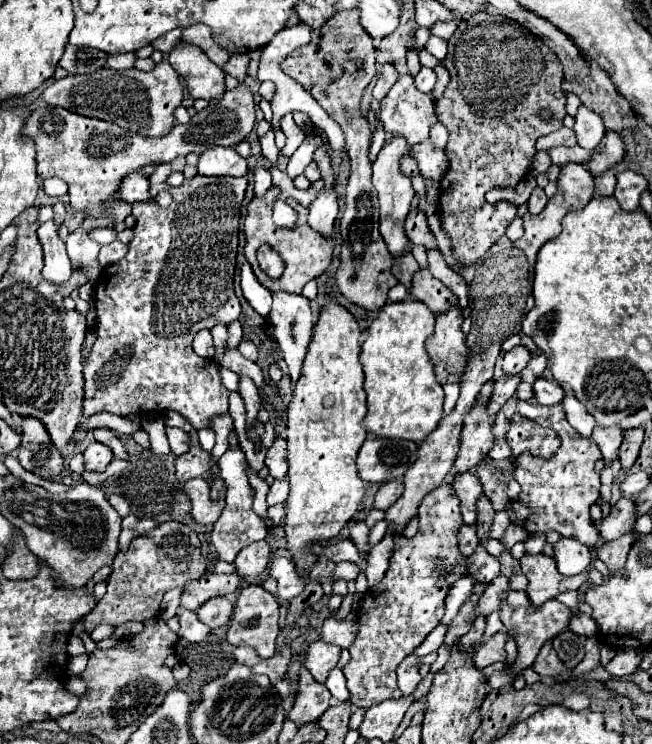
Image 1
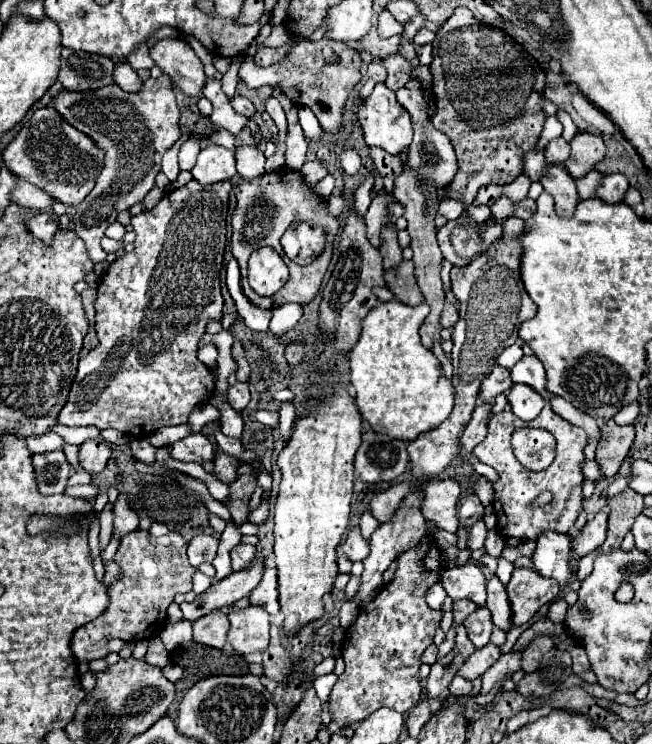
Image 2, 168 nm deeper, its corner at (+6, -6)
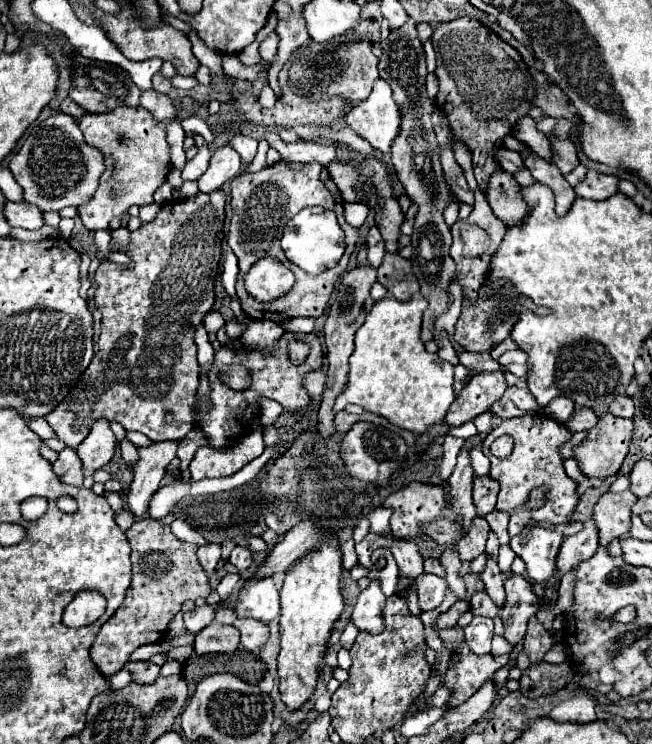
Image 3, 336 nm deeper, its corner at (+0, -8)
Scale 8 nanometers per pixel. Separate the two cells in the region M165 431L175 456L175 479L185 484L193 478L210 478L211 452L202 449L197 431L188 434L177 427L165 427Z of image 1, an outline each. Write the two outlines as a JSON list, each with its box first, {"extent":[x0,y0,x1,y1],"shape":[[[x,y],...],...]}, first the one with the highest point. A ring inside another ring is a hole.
[{"extent":[165,427,191,457],"shape":[[[165,427],[166,437],[170,444],[171,454],[175,457],[185,454],[191,446],[191,436],[177,427]]]},{"extent":[175,431,211,484],"shape":[[[197,431],[189,432],[191,446],[185,454],[175,457],[175,479],[185,484],[193,478],[210,478],[209,463],[211,452],[202,449]]]}]

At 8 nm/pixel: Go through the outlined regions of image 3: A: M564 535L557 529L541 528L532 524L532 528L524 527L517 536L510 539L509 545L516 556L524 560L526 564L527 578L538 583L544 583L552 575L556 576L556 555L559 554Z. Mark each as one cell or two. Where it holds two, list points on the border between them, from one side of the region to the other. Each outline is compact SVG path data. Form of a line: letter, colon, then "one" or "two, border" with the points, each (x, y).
A: one

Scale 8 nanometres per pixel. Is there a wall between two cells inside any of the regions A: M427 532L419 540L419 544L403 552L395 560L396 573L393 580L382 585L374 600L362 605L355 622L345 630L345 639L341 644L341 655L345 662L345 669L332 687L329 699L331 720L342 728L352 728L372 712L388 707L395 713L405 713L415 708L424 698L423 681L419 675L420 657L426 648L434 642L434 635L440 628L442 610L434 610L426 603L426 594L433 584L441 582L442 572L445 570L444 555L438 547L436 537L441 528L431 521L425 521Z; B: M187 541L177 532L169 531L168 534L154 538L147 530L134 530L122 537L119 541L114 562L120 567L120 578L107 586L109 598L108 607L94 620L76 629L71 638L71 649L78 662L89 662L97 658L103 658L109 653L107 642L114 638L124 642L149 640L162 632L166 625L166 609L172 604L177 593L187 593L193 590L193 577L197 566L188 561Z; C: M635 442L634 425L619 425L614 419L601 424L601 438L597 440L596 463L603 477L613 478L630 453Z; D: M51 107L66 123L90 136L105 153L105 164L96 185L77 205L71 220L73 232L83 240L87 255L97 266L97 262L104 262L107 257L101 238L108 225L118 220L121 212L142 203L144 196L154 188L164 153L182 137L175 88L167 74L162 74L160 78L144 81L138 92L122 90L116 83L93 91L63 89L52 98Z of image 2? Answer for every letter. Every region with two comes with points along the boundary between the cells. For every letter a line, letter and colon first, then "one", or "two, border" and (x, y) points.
A: one
B: one
C: one
D: one

